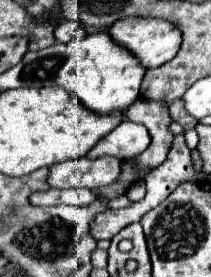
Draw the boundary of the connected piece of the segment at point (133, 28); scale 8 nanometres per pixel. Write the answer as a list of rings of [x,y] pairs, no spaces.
[[[127,17],[127,19],[113,23],[107,31],[109,31],[111,39],[117,45],[125,47],[131,55],[135,55],[137,61],[145,69],[155,69],[155,67],[167,63],[169,59],[173,59],[175,53],[179,51],[179,43],[181,43],[179,29],[173,23],[163,21],[163,19],[151,19],[151,17]]]

